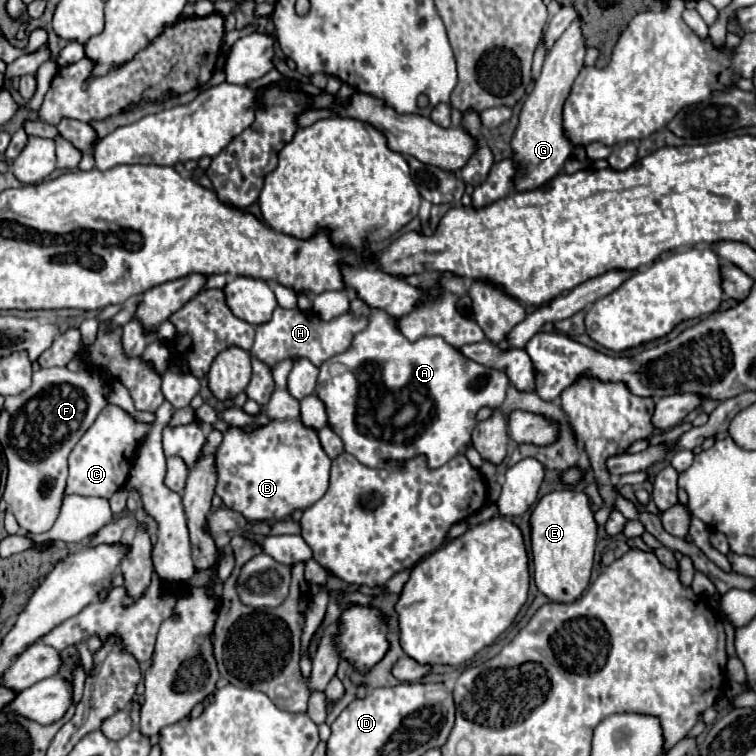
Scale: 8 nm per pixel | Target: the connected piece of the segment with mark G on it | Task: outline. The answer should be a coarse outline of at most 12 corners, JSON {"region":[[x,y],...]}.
{"region":[[577,17],[547,51],[511,139],[515,191],[571,155],[561,107],[587,53]]}

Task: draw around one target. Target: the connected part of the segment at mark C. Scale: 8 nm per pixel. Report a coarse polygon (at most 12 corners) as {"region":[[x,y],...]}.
{"region":[[105,405],[69,455],[65,495],[109,499],[151,425]]}

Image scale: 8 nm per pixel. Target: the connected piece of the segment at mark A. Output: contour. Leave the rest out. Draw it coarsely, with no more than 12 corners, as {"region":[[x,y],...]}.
{"region":[[391,315],[321,365],[317,397],[369,467],[465,453],[507,373]]}

